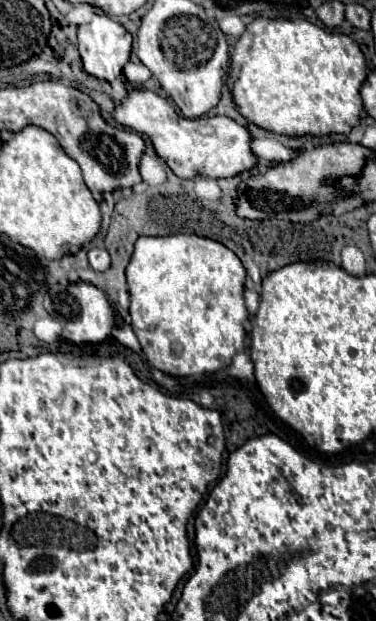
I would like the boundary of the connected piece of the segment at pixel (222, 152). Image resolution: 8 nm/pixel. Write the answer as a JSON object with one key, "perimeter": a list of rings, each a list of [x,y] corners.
{"perimeter":[[[131,91],[127,101],[117,105],[115,109],[117,123],[135,129],[137,133],[145,133],[151,137],[153,147],[161,159],[173,169],[173,173],[181,179],[195,179],[199,175],[205,177],[235,177],[243,171],[251,171],[257,167],[257,155],[251,149],[251,131],[237,121],[215,115],[215,117],[199,117],[187,119],[181,117],[167,99],[153,91]]]}

